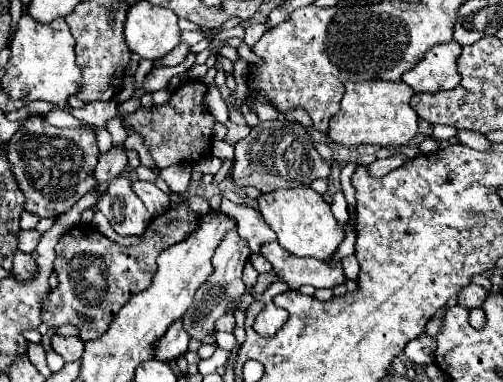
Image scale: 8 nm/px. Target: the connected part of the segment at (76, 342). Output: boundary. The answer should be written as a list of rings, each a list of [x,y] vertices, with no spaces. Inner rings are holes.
[[[54,335],[54,337],[52,337],[52,349],[54,349],[64,361],[76,361],[76,359],[82,357],[84,343],[80,341],[80,337]]]

